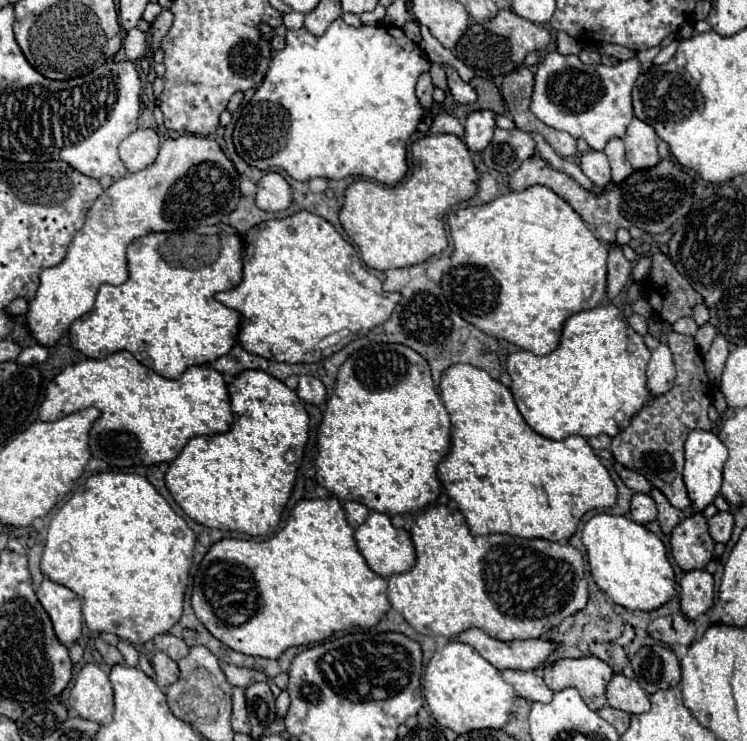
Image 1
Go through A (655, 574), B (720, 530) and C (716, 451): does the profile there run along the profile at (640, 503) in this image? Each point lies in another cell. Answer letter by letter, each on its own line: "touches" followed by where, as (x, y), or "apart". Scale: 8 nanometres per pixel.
A: touches (636, 521)
B: apart
C: apart

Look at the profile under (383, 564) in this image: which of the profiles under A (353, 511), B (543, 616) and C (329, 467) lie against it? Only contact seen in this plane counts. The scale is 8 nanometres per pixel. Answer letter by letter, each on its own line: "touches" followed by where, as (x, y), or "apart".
A: touches (364, 521)
B: touches (415, 556)
C: touches (381, 512)

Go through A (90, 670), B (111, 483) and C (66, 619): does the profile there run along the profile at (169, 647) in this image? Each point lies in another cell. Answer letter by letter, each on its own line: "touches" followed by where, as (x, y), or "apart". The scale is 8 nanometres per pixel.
A: apart
B: touches (161, 634)
C: apart

